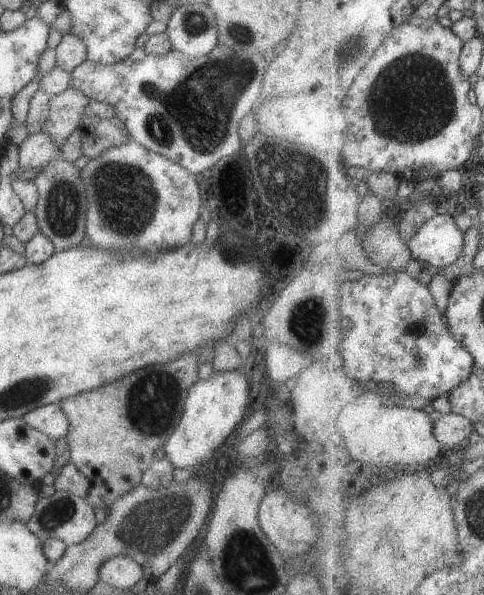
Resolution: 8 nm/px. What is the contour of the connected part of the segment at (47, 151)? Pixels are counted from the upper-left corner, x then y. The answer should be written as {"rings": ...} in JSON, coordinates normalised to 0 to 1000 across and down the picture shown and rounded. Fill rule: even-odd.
{"rings":[[[83,220],[58,227],[35,247],[39,254],[35,296],[45,287],[85,282],[122,261],[122,249],[114,247],[105,235]]]}

